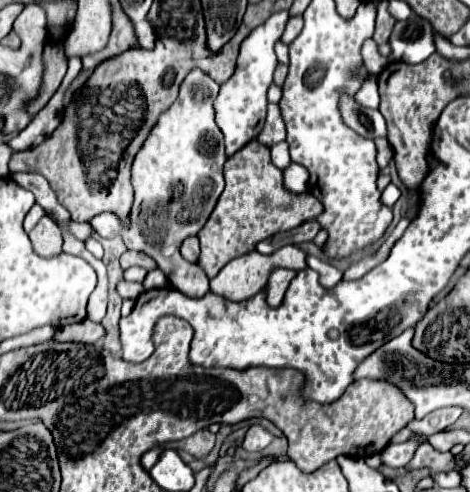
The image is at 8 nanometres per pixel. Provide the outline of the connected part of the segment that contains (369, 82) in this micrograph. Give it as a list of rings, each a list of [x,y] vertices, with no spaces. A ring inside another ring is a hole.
[[[366,78],[360,86],[360,90],[356,92],[356,100],[362,104],[362,106],[368,106],[368,108],[378,108],[378,84],[374,78]]]

